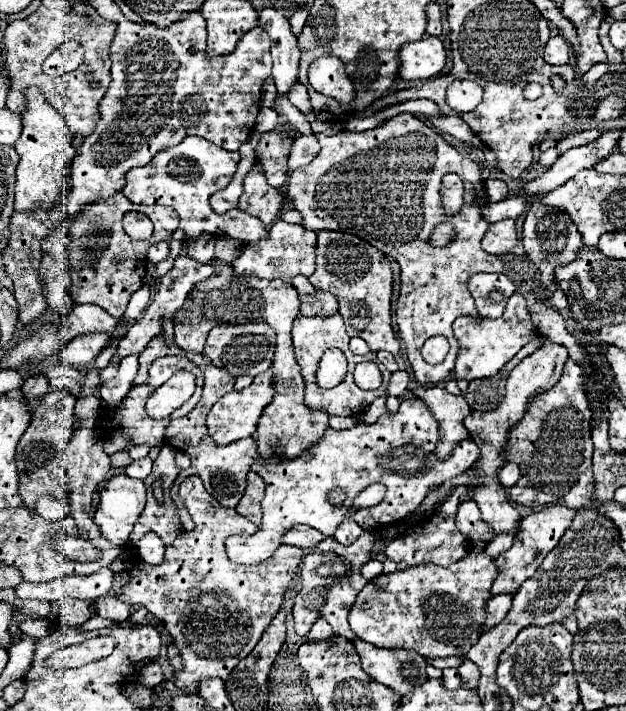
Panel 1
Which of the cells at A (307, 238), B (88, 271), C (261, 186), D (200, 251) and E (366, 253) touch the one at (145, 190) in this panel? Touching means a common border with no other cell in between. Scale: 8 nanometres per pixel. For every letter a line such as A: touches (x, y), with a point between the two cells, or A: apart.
A: touches (260, 239)
B: touches (155, 204)
C: touches (253, 215)
D: touches (200, 235)
E: apart

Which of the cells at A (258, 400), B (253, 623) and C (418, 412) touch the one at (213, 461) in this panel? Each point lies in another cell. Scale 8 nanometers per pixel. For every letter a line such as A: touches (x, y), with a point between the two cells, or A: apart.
A: touches (208, 428)
B: touches (213, 496)
C: touches (253, 462)

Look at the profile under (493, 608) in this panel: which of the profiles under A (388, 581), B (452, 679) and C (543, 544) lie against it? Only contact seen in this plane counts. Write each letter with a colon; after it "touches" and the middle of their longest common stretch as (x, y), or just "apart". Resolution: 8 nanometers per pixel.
A: touches (485, 613)
B: apart
C: touches (502, 593)

